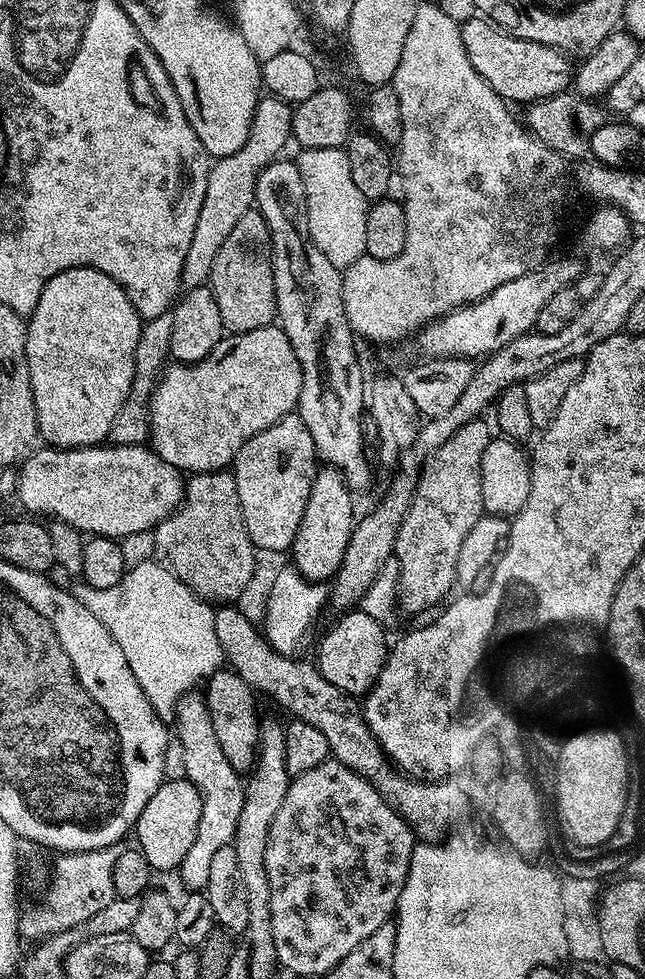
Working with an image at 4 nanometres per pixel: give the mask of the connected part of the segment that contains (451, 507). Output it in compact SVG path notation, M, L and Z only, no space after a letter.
M480 418L466 422L466 426L462 426L456 434L450 434L450 438L446 438L446 442L442 442L442 446L432 452L420 469L412 505L396 535L394 558L400 571L398 608L401 613L424 612L427 608L434 607L451 590L452 584L457 583L458 549L466 539L466 534L474 530L474 522L478 522L485 515L482 502L482 453L486 451L490 433L484 422Z

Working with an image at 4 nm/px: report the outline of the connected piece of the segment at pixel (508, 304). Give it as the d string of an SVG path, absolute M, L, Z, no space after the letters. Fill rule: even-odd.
M545 259L526 274L510 282L502 282L502 286L486 294L486 298L473 304L464 304L424 325L414 336L417 346L424 351L423 355L428 358L442 356L487 358L493 352L502 350L506 342L514 342L514 338L533 331L542 306L546 306L546 302L550 302L550 298L554 298L558 290L573 287L582 271L582 265L576 260L552 259Z

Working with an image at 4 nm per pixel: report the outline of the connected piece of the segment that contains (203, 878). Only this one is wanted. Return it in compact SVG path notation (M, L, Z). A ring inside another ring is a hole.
M189 694L180 699L174 713L176 732L174 728L175 743L182 746L182 762L184 775L198 790L202 798L202 818L198 822L198 834L194 838L194 846L190 846L190 854L182 858L178 869L181 882L185 889L207 889L210 878L210 862L214 859L217 850L232 843L236 833L238 814L244 805L245 781L241 773L230 766L226 754L222 754L222 745L214 734L214 722L210 722L208 705L196 694Z

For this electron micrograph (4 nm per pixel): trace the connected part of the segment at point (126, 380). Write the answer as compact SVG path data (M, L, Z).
M67 268L54 278L46 282L42 294L38 298L38 306L27 317L28 337L26 338L26 362L30 370L30 386L34 394L34 406L36 407L36 427L39 435L44 436L49 445L57 448L91 448L97 444L105 443L110 434L110 422L122 410L122 402L130 394L130 386L134 382L134 350L138 350L138 338L140 337L140 325L142 323L140 315L134 310L126 290L110 278L110 274L102 274L102 270L97 268Z

